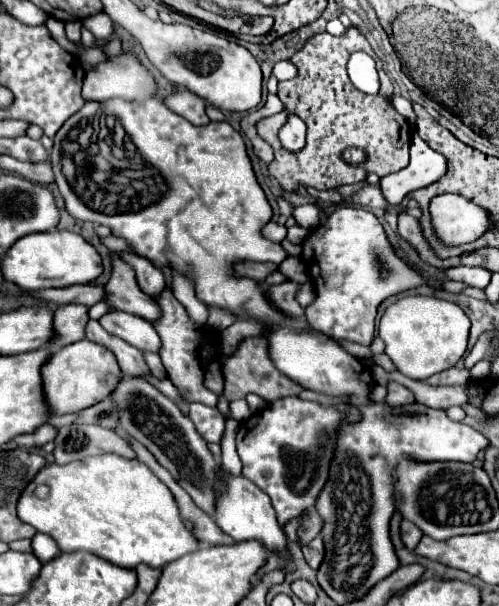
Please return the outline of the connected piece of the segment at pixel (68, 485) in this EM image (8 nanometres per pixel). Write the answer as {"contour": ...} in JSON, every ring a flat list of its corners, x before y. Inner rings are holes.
{"contour":[[108,453,68,465,44,465,18,499,18,517,36,531,50,535,62,553,88,551,126,569,134,569,138,563,164,567,198,549,194,535,188,535,182,523,170,489,138,459,120,459]]}

